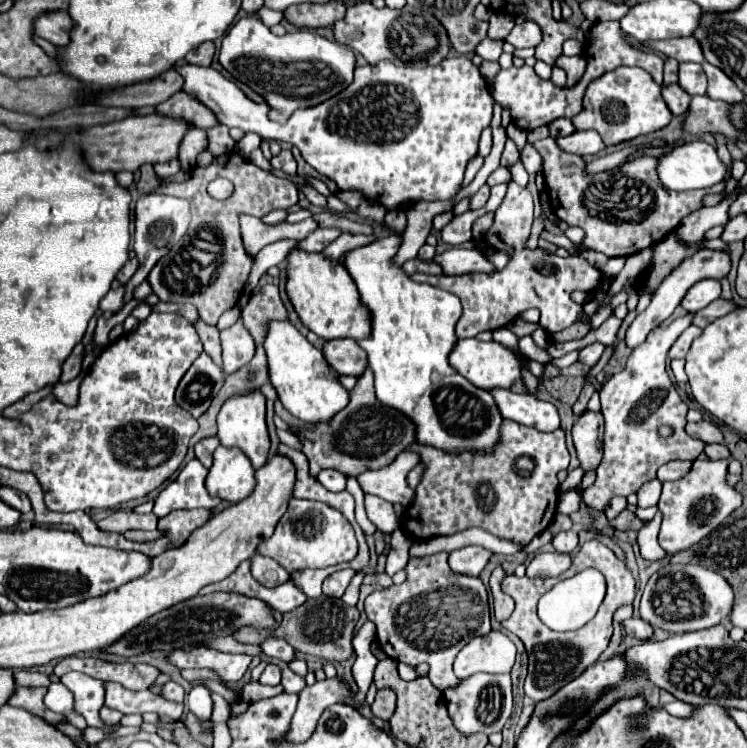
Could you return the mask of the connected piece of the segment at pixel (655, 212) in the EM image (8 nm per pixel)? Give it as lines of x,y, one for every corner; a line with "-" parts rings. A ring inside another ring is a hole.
544,138
532,144
538,154
544,160
544,184
548,188
548,194
552,196
552,210
556,216
568,226
580,226
586,232
584,246
604,252
606,256
630,256
642,248
646,248
646,238
648,236
666,236
672,230
678,228
680,220
690,212
702,206
702,196
708,192
720,192
724,190
724,182
714,184
708,190
686,190
686,192
670,192
666,190
658,176
656,176
656,160
652,156
640,156
630,162
624,162
616,166
614,170
608,172
598,172
598,174
584,174
584,158
572,156
566,152
560,152
556,148
556,142
552,138

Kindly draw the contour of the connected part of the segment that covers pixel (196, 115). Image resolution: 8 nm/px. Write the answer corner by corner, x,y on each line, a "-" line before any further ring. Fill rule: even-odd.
184,90
176,92
164,104
160,104
158,112
166,114
166,116
180,116
180,118
192,122
194,126
198,126
202,130
210,130
210,128
220,124
216,120
216,116
212,112
208,112
208,108
196,96
184,92

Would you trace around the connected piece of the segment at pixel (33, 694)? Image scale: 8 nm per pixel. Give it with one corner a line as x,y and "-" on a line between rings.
18,688
18,692
14,692
14,696
10,700
10,706
24,708
24,710
44,718
46,722
50,722
54,726
56,724
66,724
68,720
62,714
56,714
56,712
46,708
44,696
46,696
46,688

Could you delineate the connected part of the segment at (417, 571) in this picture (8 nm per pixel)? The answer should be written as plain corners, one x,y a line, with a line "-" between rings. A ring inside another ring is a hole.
438,552
424,558
410,556
406,564
406,582
400,586
390,586
372,592
366,598
366,616
376,624
376,642
382,646
382,650
396,662
404,662
410,666
426,662
430,666
428,678
432,684
444,692
448,686
454,688
460,678
452,672
452,662
464,644
474,638
490,632
490,616
488,616
488,594
480,578
456,574
448,568
448,554

